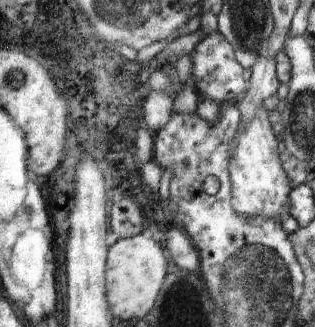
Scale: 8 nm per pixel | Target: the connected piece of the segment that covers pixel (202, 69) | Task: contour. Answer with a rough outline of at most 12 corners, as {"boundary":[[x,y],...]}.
{"boundary":[[219,30],[190,55],[196,92],[221,106],[249,80]]}

